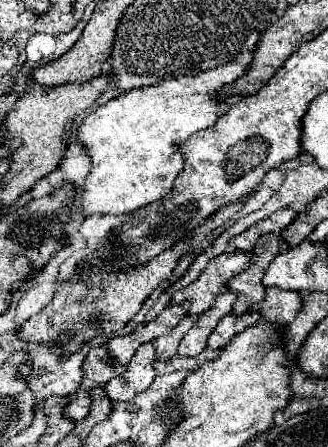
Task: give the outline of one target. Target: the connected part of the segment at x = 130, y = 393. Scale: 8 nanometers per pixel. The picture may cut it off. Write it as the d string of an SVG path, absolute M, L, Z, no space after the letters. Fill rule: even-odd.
M147 342L147 344L139 346L135 356L127 364L127 370L121 376L115 376L111 382L107 382L107 386L105 386L107 396L113 402L119 402L119 400L129 402L139 392L147 390L151 386L151 382L155 380L153 360L155 360L155 344Z

